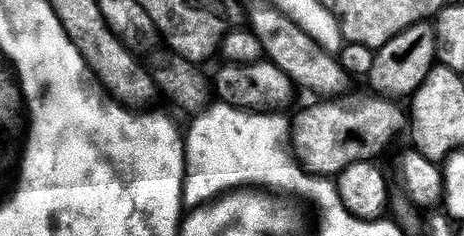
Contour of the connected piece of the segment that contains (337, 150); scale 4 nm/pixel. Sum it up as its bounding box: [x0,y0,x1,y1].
[292,96,408,179]

